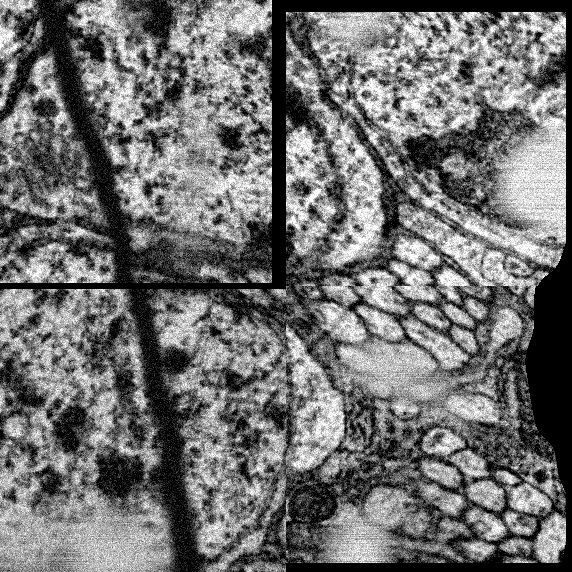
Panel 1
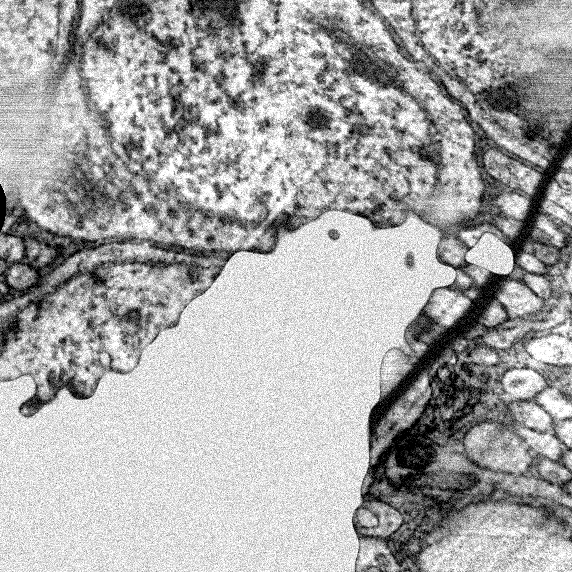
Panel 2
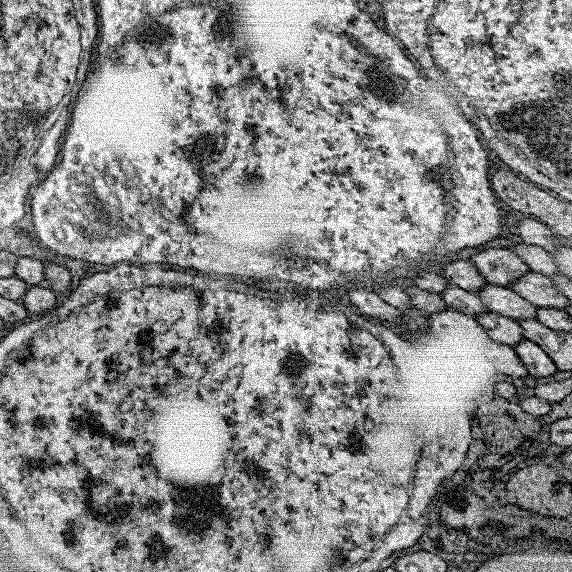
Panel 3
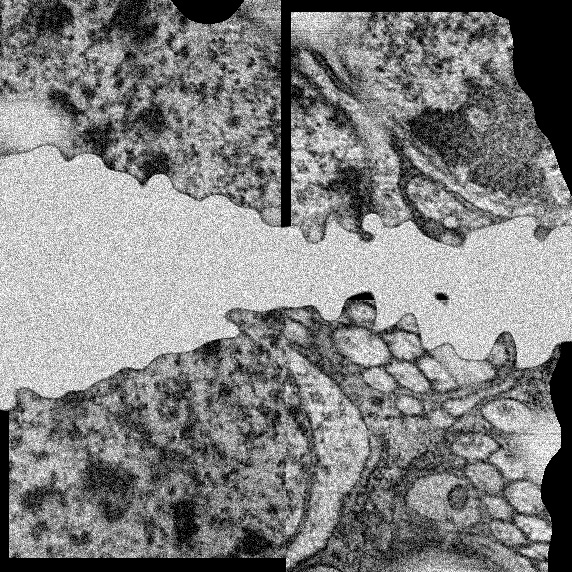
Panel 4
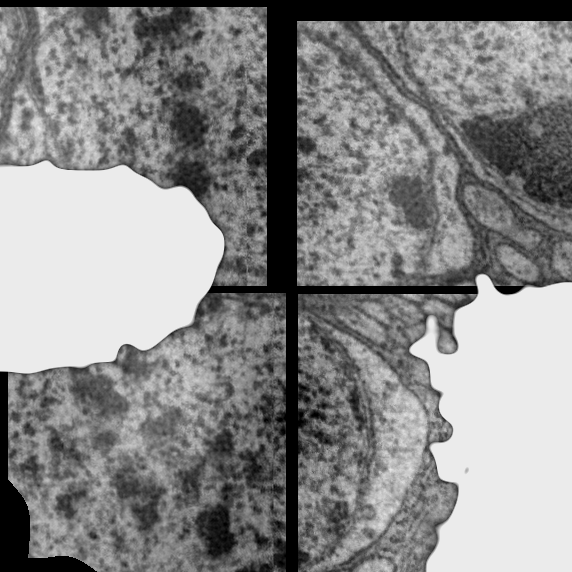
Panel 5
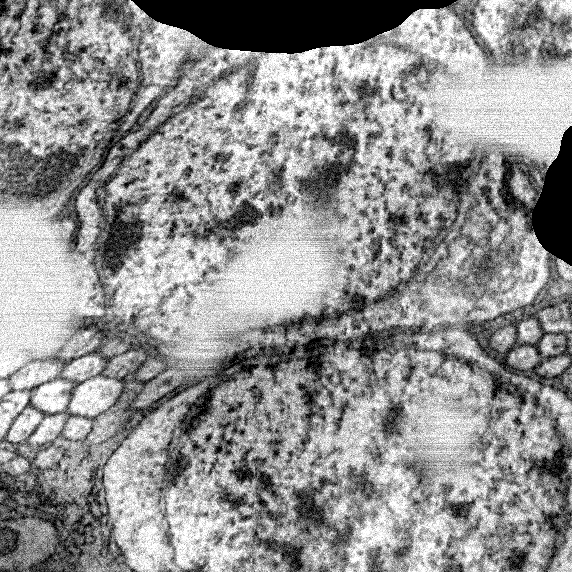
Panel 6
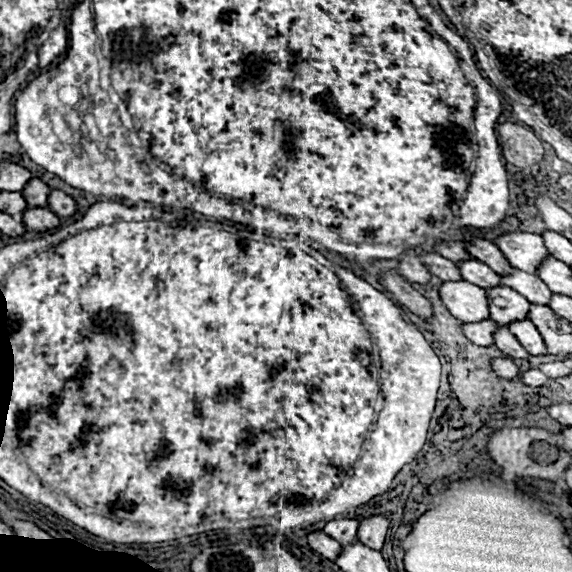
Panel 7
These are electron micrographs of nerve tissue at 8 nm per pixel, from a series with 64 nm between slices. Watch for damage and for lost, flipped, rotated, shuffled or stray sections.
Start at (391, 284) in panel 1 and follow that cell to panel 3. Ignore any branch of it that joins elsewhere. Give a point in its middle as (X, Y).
(499, 266)

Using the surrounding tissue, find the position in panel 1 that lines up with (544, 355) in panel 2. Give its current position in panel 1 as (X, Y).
(471, 417)

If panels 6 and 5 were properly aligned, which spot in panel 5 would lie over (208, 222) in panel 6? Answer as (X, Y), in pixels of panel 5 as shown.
(330, 181)

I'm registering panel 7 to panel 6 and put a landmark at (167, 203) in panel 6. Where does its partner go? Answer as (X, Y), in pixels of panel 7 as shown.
(405, 98)

